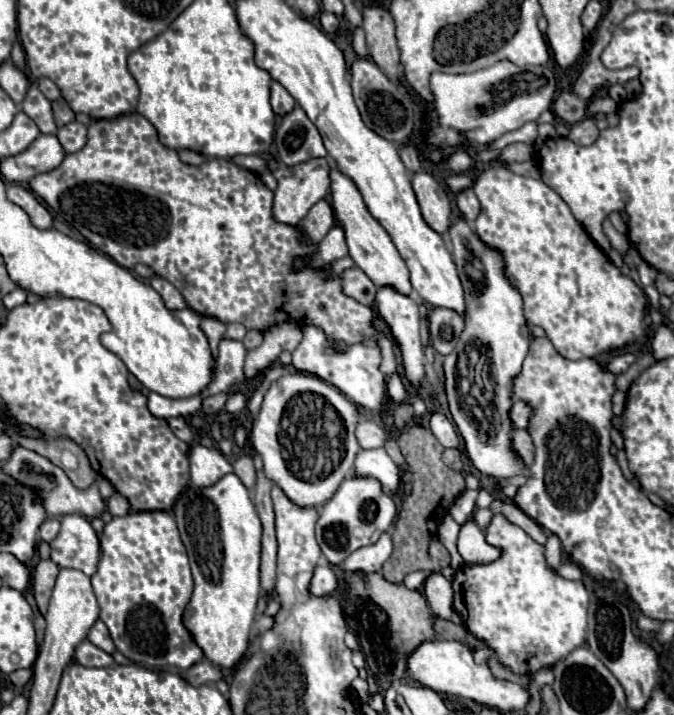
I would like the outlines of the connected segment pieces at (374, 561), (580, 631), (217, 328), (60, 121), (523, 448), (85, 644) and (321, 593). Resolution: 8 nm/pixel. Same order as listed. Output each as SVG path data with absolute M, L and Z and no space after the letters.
M389 533L387 535L381 535L379 543L371 545L371 547L361 547L359 551L351 553L345 561L343 561L343 571L349 571L349 573L377 573L381 571L383 563L391 557L391 551L393 551L393 545L391 545L391 537Z
M495 515L485 533L487 543L501 547L503 555L489 565L465 565L453 579L455 611L465 619L465 627L479 639L485 639L497 659L517 675L531 675L543 667L553 667L567 651L585 643L589 597L583 581L567 581L547 569L543 545L535 543L523 529L509 523L503 515Z
M205 317L203 321L201 321L201 329L203 329L203 333L209 337L209 339L221 339L223 337L223 323L219 323L219 321L215 321L215 319L209 319L209 317Z
M63 99L53 101L53 115L55 115L55 123L57 123L57 127L63 127L63 125L75 121L75 113L73 113L73 109L71 109Z
M513 431L511 435L511 447L513 451L523 459L523 463L529 467L533 463L533 447L531 447L531 437L527 431Z
M85 639L75 647L75 661L85 667L109 667L113 663L113 657Z
M319 565L311 579L311 593L317 597L325 597L335 593L337 589L339 589L339 579L335 575L335 569L331 565Z

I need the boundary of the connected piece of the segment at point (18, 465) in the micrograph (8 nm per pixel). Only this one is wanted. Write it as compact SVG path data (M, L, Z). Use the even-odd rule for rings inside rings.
M15 447L15 455L11 455L11 459L7 459L7 463L3 465L3 471L7 471L9 475L15 475L15 479L19 479L19 483L27 483L29 487L39 489L39 495L43 495L43 505L47 507L49 515L81 513L85 517L99 517L105 511L105 501L101 499L97 485L91 485L85 491L73 489L69 477L63 473L63 469L55 467L45 457L33 453L25 447Z

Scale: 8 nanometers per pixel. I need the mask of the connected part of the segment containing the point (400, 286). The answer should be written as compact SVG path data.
M331 167L329 171L329 179L331 179L331 205L337 217L337 223L343 227L345 231L345 239L347 239L347 247L349 247L349 255L355 261L357 267L361 267L365 271L365 275L379 287L379 285L391 285L397 291L403 291L405 295L411 293L411 283L409 283L409 271L403 263L403 259L399 257L391 237L387 235L387 231L381 227L381 223L369 213L357 185L345 175L341 173L337 167Z

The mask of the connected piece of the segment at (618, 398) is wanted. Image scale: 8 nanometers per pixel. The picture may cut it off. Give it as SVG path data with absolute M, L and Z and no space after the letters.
M617 389L615 395L613 395L613 415L615 415L615 417L621 417L621 415L623 415L625 403L627 403L627 391Z

